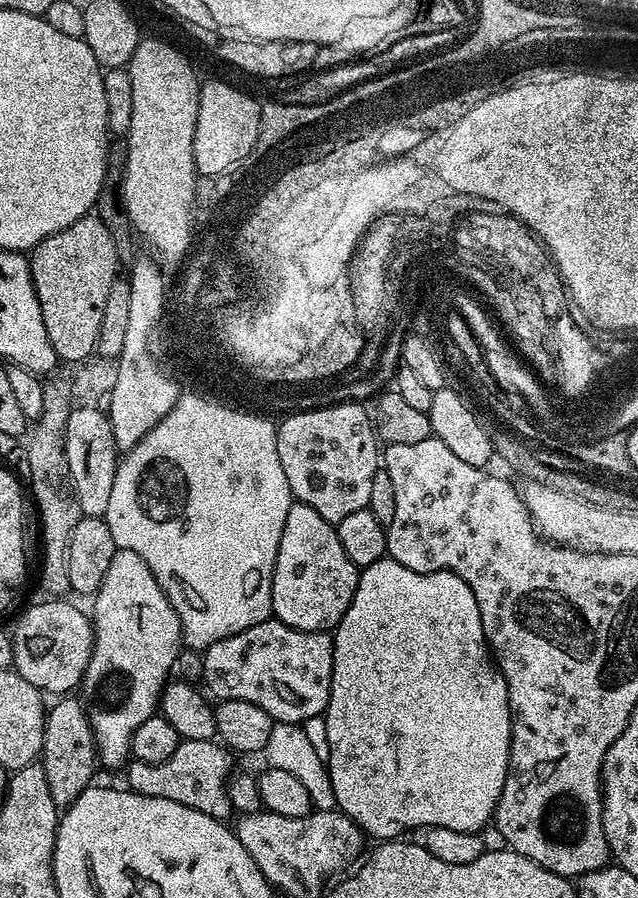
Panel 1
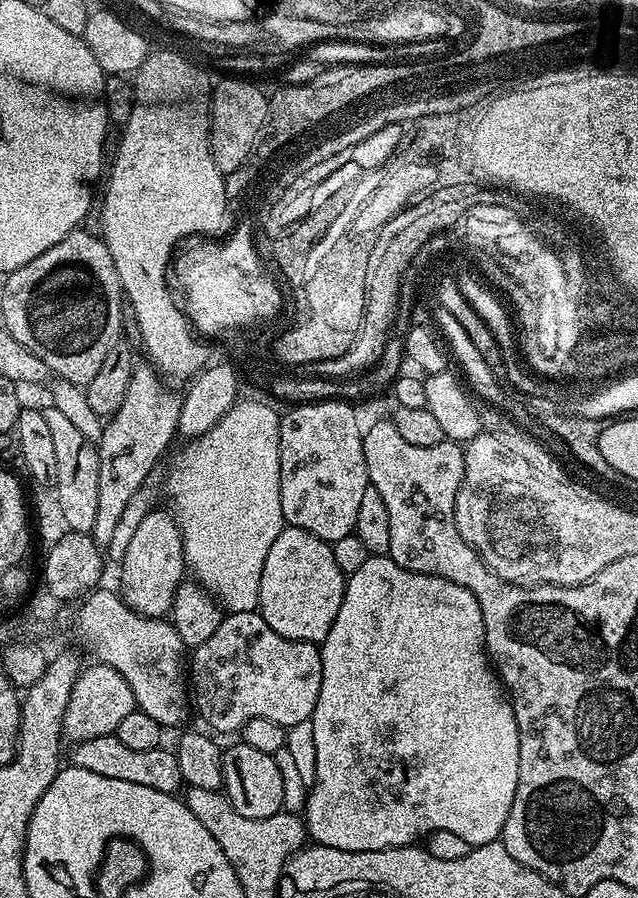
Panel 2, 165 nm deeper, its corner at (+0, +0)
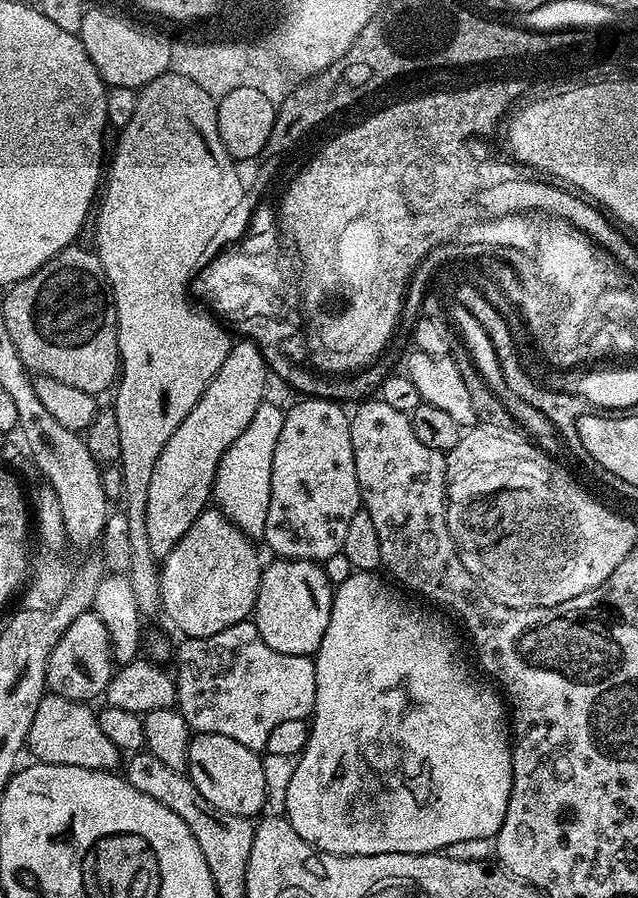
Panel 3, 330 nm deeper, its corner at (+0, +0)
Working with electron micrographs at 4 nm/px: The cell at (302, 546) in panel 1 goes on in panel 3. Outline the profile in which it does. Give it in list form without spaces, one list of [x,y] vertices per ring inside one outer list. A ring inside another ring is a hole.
[[[273,559],[273,564],[260,573],[254,623],[258,634],[282,654],[312,656],[320,649],[326,626],[330,622],[333,584],[326,578],[323,567],[315,560]]]

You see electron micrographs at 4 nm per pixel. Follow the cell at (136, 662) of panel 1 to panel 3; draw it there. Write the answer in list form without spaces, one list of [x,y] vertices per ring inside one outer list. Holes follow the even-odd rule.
[[[240,338],[233,343],[230,354],[226,354],[226,362],[222,362],[222,370],[206,386],[202,398],[182,418],[182,426],[170,434],[170,442],[158,454],[158,462],[154,466],[154,475],[150,478],[150,495],[146,498],[146,527],[147,537],[150,538],[150,547],[157,558],[163,558],[170,554],[170,550],[194,526],[194,522],[204,513],[205,508],[209,507],[212,494],[212,484],[216,481],[216,471],[222,462],[222,454],[230,450],[230,446],[250,426],[250,418],[258,410],[258,406],[265,403],[264,383],[270,377],[270,369],[266,363],[265,353],[259,344],[247,339]]]

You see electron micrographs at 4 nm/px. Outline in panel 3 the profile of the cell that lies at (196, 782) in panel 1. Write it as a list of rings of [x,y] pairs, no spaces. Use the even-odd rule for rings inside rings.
[[[46,694],[38,706],[38,714],[34,714],[34,722],[30,726],[30,734],[26,745],[27,751],[33,752],[35,759],[42,764],[58,766],[82,766],[86,770],[106,772],[119,769],[122,754],[102,734],[97,713],[91,712],[87,703],[78,700],[67,700],[61,696]]]

